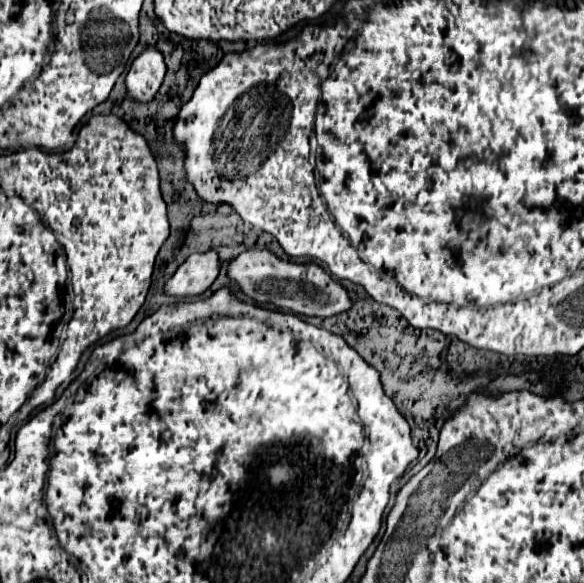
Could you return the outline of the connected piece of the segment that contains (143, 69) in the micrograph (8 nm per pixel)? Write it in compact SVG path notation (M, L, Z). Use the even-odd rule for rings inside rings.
M146 49L138 59L134 59L126 75L126 93L136 103L150 103L158 93L166 65L162 53L156 49Z

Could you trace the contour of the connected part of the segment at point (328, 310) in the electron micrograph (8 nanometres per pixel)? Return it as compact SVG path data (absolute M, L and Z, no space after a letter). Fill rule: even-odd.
M246 251L238 255L226 269L226 275L230 281L234 281L240 291L250 297L254 303L260 305L274 305L276 309L286 309L296 315L314 315L314 317L332 317L342 311L348 311L352 301L346 293L346 289L332 281L332 291L330 291L330 275L320 269L318 265L296 265L288 261L280 261L274 253L270 251Z

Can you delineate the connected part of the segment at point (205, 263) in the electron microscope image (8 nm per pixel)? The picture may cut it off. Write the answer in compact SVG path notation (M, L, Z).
M214 251L194 253L164 283L164 293L168 297L178 299L202 295L206 289L210 289L218 273L220 273L220 261Z

